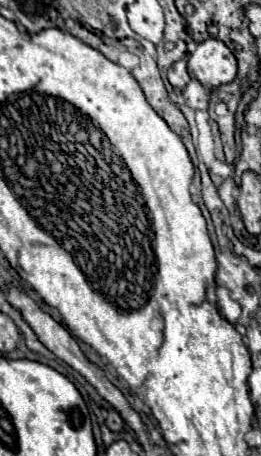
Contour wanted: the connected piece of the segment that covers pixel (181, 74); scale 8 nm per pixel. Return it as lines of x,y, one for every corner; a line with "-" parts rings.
186,59
176,61
176,63
168,69
168,81
170,81
170,85
172,85
174,89
178,89
178,91
182,91
182,89
188,85
190,75
188,75
188,71
186,71

